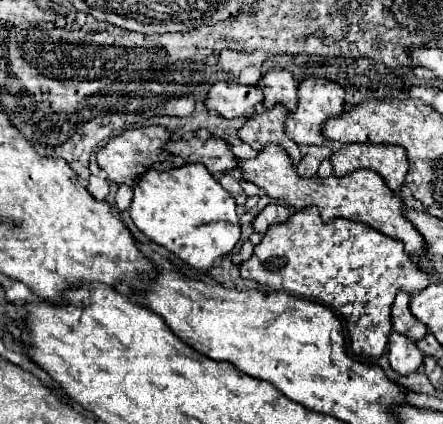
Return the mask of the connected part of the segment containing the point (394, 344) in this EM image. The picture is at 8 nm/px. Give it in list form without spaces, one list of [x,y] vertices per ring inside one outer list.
[[[392,332],[388,344],[388,358],[394,372],[398,372],[400,376],[408,376],[420,368],[424,354],[420,354],[420,350],[410,338]]]

